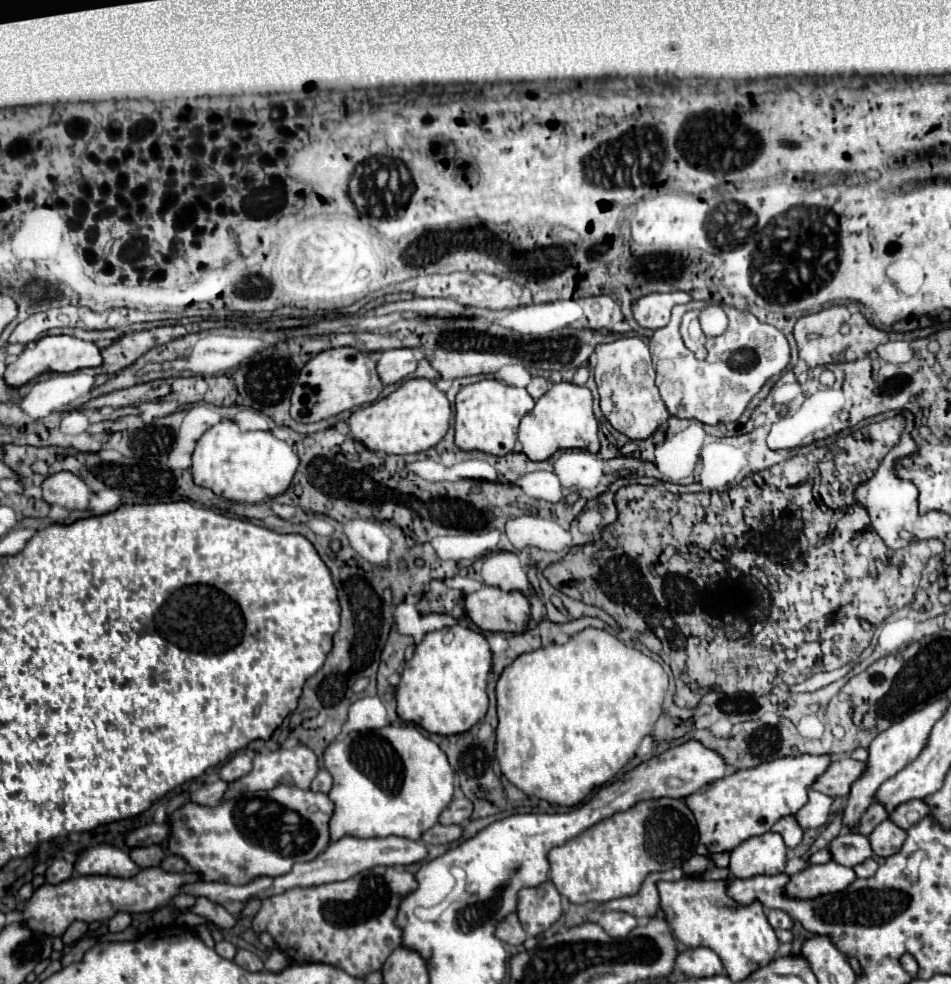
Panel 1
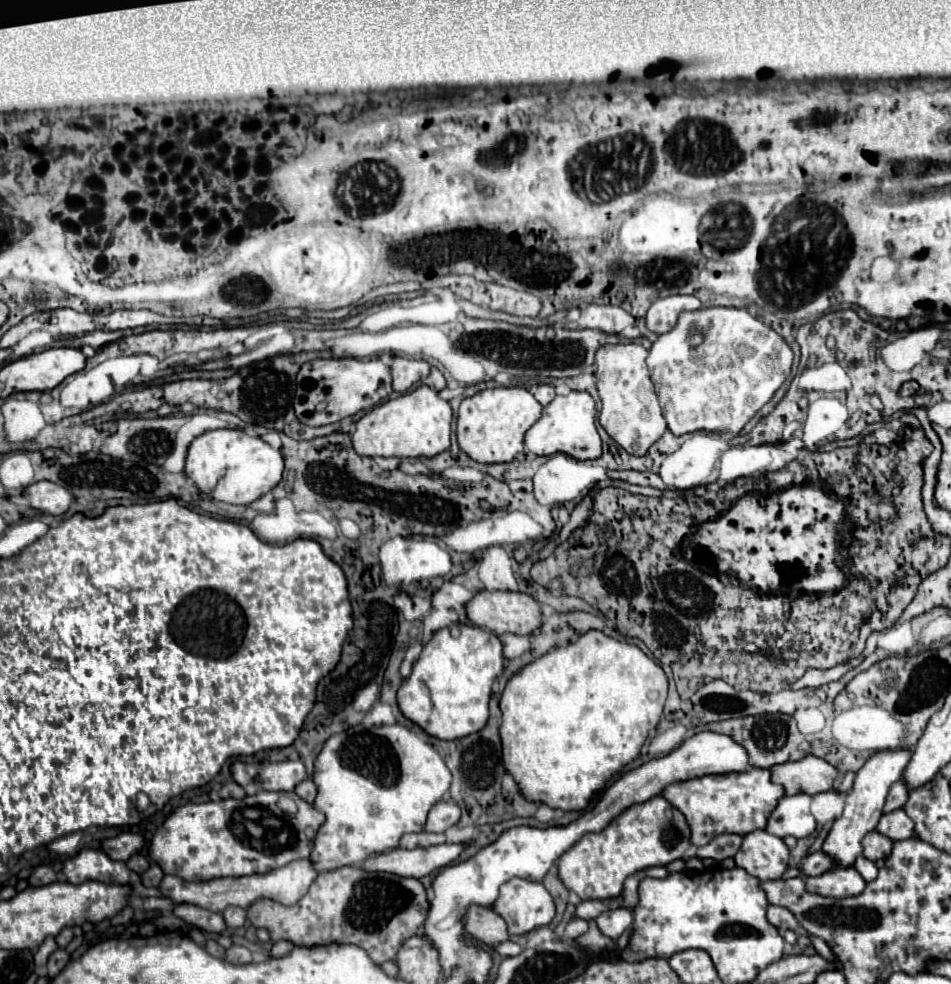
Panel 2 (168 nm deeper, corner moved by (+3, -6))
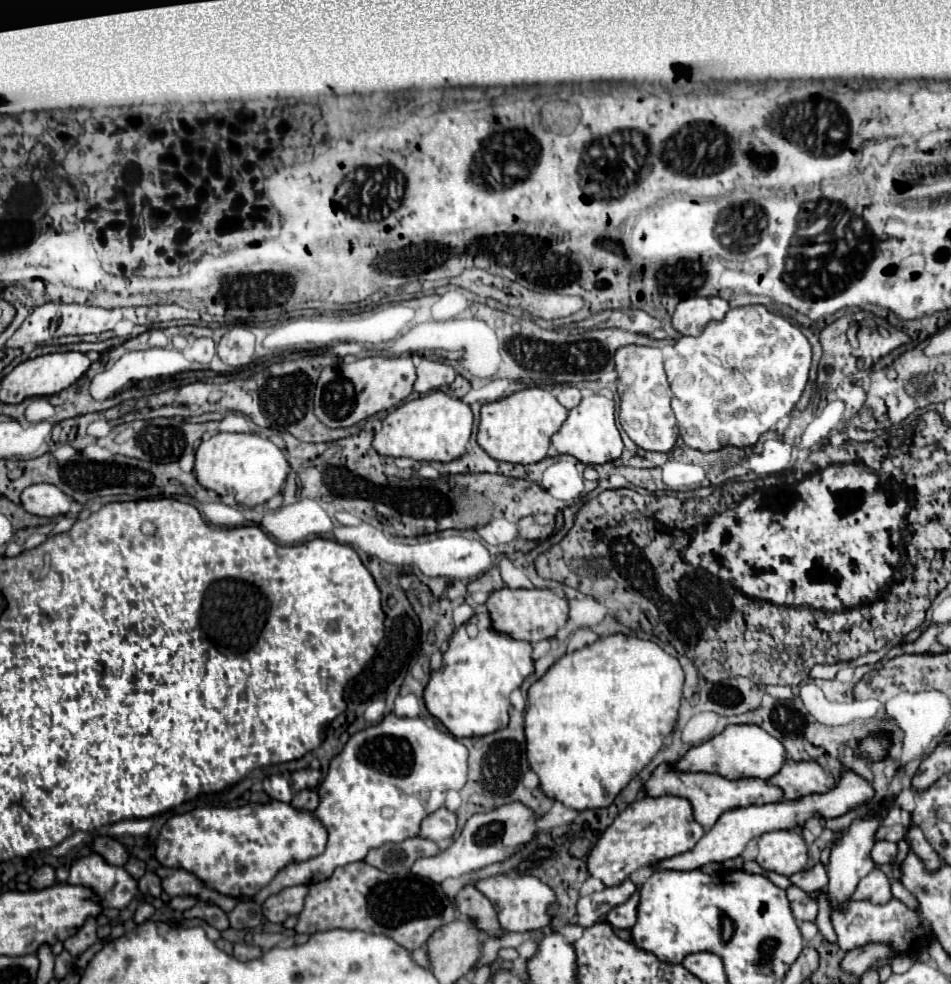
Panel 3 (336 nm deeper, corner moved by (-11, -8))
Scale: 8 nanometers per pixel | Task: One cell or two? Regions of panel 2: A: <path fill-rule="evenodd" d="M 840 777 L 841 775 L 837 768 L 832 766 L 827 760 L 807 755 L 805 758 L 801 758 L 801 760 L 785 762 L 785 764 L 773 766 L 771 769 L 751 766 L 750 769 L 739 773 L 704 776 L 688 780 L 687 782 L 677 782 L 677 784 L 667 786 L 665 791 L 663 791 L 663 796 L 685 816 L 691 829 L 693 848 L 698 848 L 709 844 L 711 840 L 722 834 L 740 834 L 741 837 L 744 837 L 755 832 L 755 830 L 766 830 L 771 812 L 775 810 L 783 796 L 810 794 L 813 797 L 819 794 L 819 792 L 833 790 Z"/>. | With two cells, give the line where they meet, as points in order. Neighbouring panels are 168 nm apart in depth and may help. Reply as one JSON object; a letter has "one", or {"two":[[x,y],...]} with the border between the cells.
{"A":{"two":[[770,769],[771,776],[782,785],[786,794]]}}

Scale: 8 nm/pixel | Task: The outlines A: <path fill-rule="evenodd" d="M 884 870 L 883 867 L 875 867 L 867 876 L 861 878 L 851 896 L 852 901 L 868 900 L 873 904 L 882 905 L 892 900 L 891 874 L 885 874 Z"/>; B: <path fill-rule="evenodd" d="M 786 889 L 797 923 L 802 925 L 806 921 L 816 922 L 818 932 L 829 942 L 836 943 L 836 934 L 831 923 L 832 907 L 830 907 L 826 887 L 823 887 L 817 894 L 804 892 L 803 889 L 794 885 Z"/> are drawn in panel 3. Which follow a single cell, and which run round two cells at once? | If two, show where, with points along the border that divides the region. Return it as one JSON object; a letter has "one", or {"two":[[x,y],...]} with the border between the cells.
{"A":"one","B":{"two":[[817,894],[817,908],[815,921]]}}

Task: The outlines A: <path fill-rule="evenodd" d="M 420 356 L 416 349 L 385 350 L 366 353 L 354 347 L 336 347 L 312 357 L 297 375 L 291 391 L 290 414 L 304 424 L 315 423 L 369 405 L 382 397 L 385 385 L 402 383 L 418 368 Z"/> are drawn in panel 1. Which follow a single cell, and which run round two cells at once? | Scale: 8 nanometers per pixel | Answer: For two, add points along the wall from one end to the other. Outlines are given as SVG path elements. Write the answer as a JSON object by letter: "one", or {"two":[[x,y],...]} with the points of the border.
{"A":{"two":[[380,353],[376,361],[376,370],[385,384]]}}

